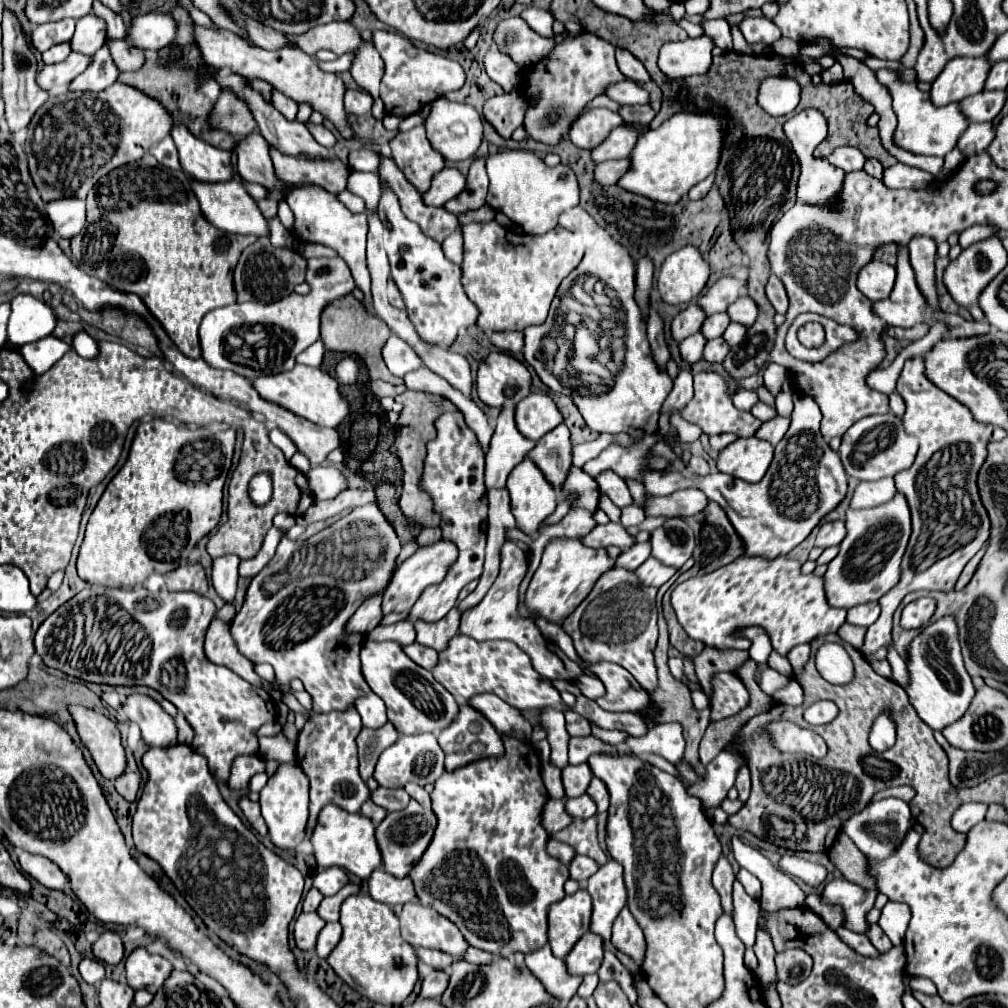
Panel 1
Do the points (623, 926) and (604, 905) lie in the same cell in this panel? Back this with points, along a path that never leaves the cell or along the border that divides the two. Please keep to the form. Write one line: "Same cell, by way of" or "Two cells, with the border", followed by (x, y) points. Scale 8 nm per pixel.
Two cells, with the border (627, 904), (624, 905), (624, 908), (615, 918), (612, 925), (611, 942), (622, 953), (632, 957), (640, 967)

